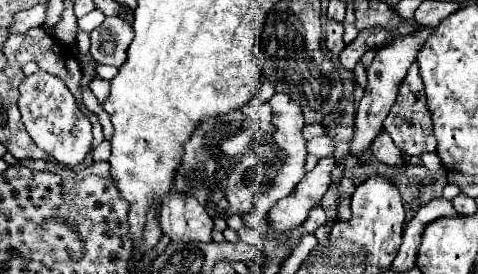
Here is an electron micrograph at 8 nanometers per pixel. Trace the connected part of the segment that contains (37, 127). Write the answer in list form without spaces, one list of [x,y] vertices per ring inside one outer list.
[[[47,72],[27,76],[21,84],[21,116],[29,136],[41,150],[71,168],[83,162],[91,148],[91,122],[61,78]]]

